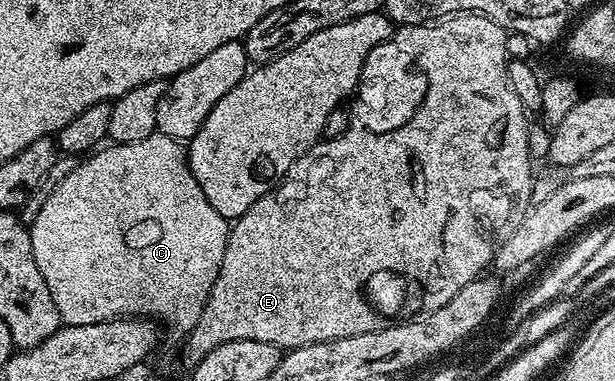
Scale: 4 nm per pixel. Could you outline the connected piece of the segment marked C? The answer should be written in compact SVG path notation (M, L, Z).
M156 134L149 138L141 138L141 142L112 143L111 148L107 147L100 147L94 154L80 159L65 182L57 187L49 198L45 199L45 204L35 220L30 221L29 231L37 270L41 270L41 278L45 278L45 286L49 286L49 294L53 294L53 302L59 311L59 319L64 325L85 326L127 317L154 318L156 321L164 320L167 324L175 324L180 334L186 334L193 326L197 326L207 296L211 293L211 287L219 273L221 258L225 258L229 222L221 214L217 214L209 198L205 198L205 190L201 190L197 178L192 174L191 165L187 162L187 153L180 141Z

